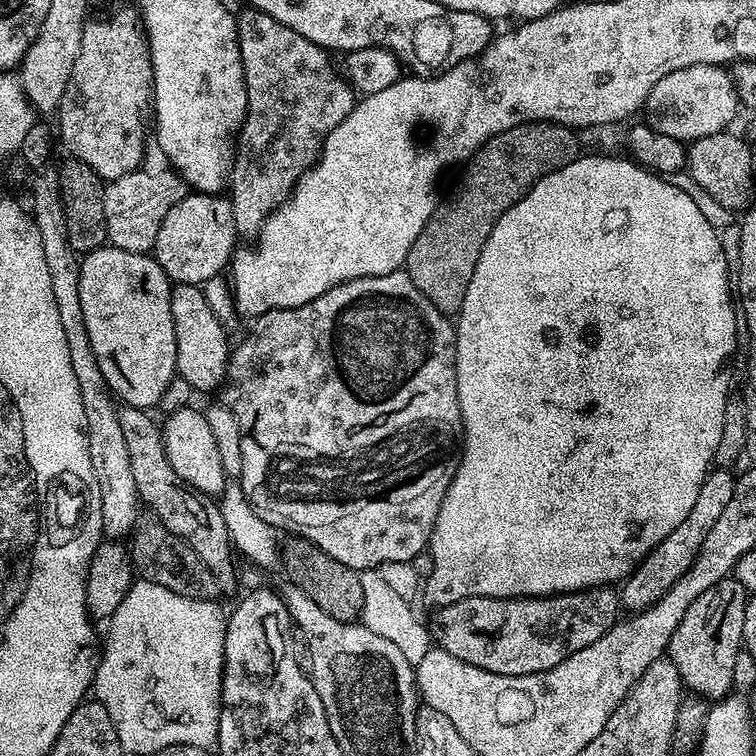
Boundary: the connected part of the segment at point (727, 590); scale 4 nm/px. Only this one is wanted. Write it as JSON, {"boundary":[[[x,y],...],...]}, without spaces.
{"boundary":[[[729,578],[710,586],[710,590],[706,590],[706,594],[702,594],[686,614],[682,614],[682,622],[678,622],[678,628],[670,638],[666,656],[680,669],[680,683],[689,693],[715,702],[733,691],[736,659],[744,639],[742,622],[748,597],[742,582]]]}

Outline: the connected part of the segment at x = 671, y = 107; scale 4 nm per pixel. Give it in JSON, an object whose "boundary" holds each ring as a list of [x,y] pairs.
{"boundary":[[[695,64],[674,74],[666,74],[654,90],[650,90],[648,101],[642,109],[646,122],[658,134],[670,134],[670,138],[691,142],[706,138],[706,134],[718,134],[729,127],[736,116],[738,99],[733,73],[718,64]]]}

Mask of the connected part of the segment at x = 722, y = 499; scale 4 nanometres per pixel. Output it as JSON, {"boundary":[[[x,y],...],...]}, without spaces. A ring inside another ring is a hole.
{"boundary":[[[716,466],[709,471],[708,477],[702,482],[702,490],[698,490],[698,498],[694,498],[694,510],[690,510],[682,526],[666,534],[666,538],[662,538],[662,542],[658,542],[658,546],[654,546],[648,557],[623,581],[621,588],[624,589],[619,589],[618,595],[621,605],[629,613],[645,612],[670,590],[670,586],[674,586],[674,582],[678,582],[678,578],[682,578],[682,574],[686,574],[686,570],[690,570],[694,558],[698,558],[698,550],[702,550],[702,542],[706,542],[706,534],[714,530],[714,522],[722,518],[726,505],[734,495],[736,476],[728,472],[731,471],[724,466]]]}

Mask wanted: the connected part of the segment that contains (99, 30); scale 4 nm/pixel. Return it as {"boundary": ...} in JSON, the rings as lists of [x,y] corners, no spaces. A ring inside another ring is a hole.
{"boundary":[[[135,7],[116,8],[109,16],[94,20],[84,25],[82,46],[78,46],[78,58],[74,58],[74,70],[58,109],[58,140],[64,143],[71,159],[86,162],[94,174],[107,182],[137,171],[143,165],[140,163],[144,160],[144,111],[147,108],[149,111],[154,100],[152,58],[148,33],[144,31],[141,16]]]}

